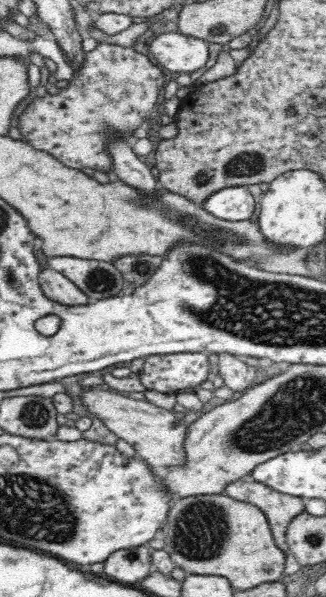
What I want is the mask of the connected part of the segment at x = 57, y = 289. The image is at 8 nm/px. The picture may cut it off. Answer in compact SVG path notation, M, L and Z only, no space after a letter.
M45 268L40 271L38 281L45 297L56 303L68 306L88 304L88 297L55 269Z

